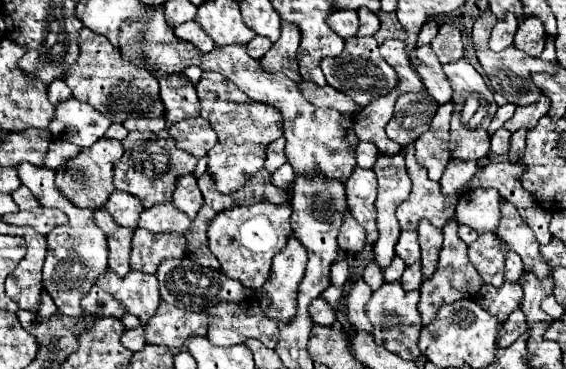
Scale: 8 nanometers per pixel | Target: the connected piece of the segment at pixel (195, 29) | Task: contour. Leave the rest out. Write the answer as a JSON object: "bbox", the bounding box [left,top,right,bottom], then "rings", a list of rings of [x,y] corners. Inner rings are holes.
{"bbox":[174,21,216,53],"rings":[[[196,21],[182,23],[180,27],[174,29],[174,33],[176,33],[176,37],[180,37],[182,41],[188,41],[188,43],[196,45],[196,47],[198,47],[200,51],[204,51],[204,53],[210,53],[210,51],[216,47],[216,45],[212,43],[210,35],[208,35],[202,27],[198,27]]]}

